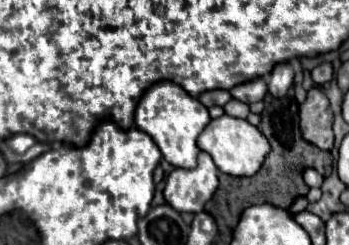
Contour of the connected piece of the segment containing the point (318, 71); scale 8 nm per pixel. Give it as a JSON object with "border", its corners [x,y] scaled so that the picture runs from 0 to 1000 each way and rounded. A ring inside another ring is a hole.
{"border":[[[940,253],[905,269],[905,278],[894,286],[894,327],[900,327],[911,351],[946,335],[946,327],[951,327],[951,269],[946,269]]]}

